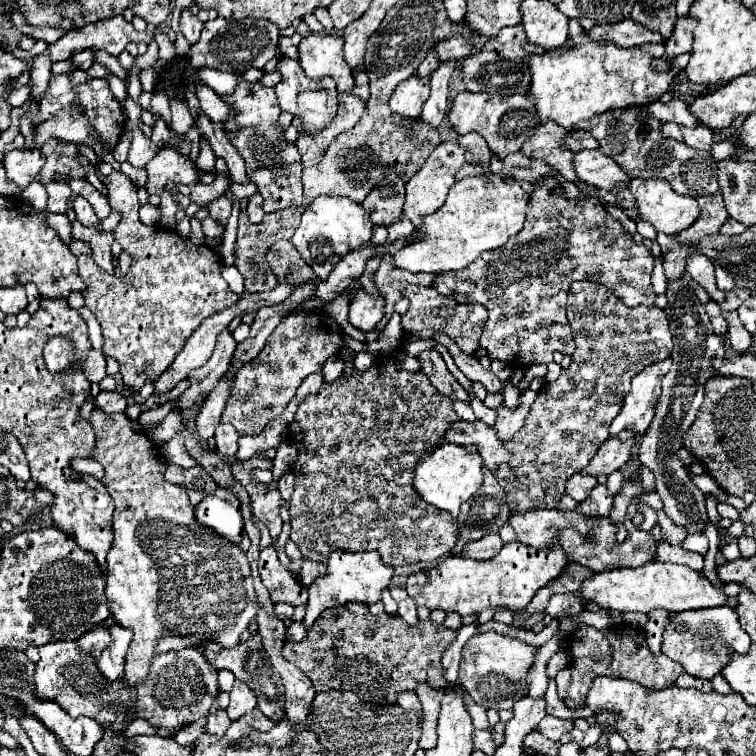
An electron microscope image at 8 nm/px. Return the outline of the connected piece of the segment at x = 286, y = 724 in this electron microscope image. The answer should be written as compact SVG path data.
M288 717L280 719L270 731L262 733L262 731L252 731L248 733L246 737L242 737L238 741L240 747L252 747L252 745L270 745L270 747L286 747L294 737L294 731L292 731L292 723Z

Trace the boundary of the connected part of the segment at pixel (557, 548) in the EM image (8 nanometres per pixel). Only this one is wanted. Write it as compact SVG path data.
M510 541L500 549L496 557L488 561L466 561L464 557L452 555L432 569L412 573L406 581L406 591L416 601L416 605L442 609L446 613L456 611L460 617L496 607L522 611L538 589L546 587L562 575L568 563L570 559L560 543L544 549L534 549L520 541Z

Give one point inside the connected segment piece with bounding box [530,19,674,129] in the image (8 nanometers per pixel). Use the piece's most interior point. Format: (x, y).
(591, 77)

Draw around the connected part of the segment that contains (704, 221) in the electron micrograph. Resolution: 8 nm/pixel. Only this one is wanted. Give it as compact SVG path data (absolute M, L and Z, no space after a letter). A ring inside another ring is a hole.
M722 191L712 193L712 195L698 197L698 205L702 209L700 217L698 217L698 221L690 229L678 233L678 239L680 241L698 241L704 235L714 235L714 233L718 233L718 229L730 217L728 211L726 211L726 205L724 205Z

